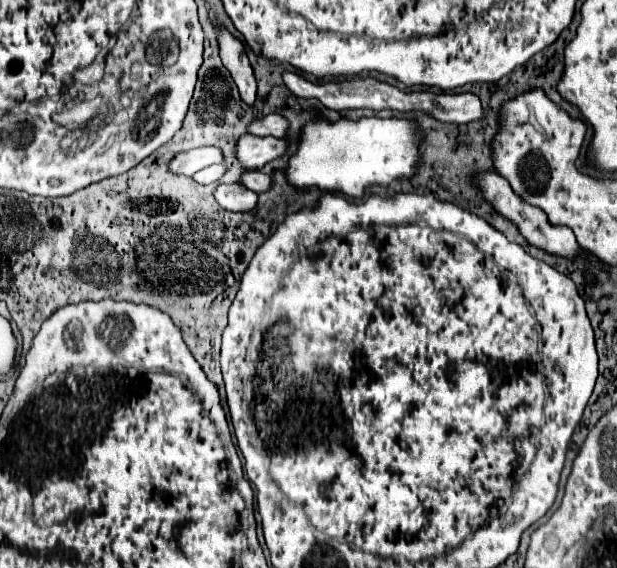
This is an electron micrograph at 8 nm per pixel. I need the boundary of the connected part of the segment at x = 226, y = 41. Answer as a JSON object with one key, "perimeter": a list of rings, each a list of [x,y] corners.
{"perimeter":[[[217,24],[217,42],[219,42],[221,60],[223,60],[225,68],[231,72],[231,76],[241,92],[241,98],[247,104],[253,104],[255,96],[257,96],[257,84],[255,84],[253,68],[249,64],[243,42],[239,38],[235,38],[231,32],[227,32],[227,28],[223,24]]]}

